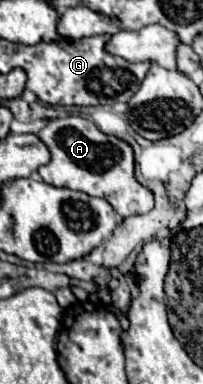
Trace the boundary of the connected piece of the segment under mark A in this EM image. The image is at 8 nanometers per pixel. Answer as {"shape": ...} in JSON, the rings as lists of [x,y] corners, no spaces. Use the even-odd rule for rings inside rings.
{"shape":[[[80,116],[56,118],[50,120],[36,136],[46,144],[52,156],[46,166],[38,168],[38,174],[46,184],[104,198],[122,218],[146,214],[154,206],[150,190],[146,190],[134,178],[132,148],[126,142],[100,132],[90,120],[84,120]]]}

